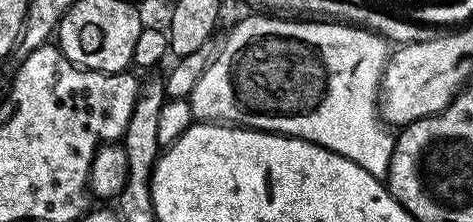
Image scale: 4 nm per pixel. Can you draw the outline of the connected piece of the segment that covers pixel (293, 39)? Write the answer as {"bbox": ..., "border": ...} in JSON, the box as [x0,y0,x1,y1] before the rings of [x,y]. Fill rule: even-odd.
{"bbox":[190,16,397,179],"border":[[[267,16],[248,17],[252,18],[242,19],[229,32],[224,46],[222,42],[202,80],[198,80],[190,99],[193,119],[305,138],[346,156],[346,160],[354,160],[354,164],[366,168],[370,176],[387,179],[397,135],[382,121],[378,103],[380,78],[390,57],[389,43],[379,34],[337,22],[287,22]]]}

